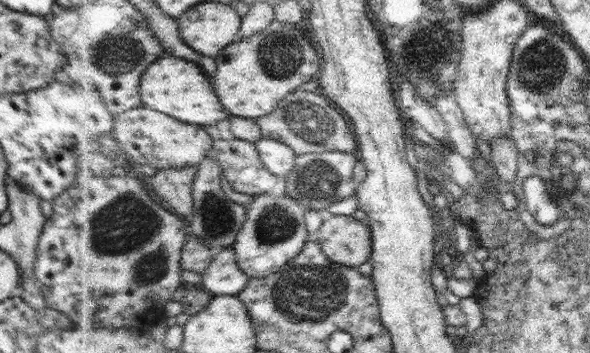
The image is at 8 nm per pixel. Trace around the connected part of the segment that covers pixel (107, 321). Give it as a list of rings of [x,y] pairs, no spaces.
[[[96,171],[92,175],[84,174],[81,181],[69,186],[52,203],[53,214],[46,218],[46,224],[43,226],[42,234],[37,246],[37,259],[35,262],[35,275],[39,280],[45,292],[51,296],[50,306],[55,307],[57,311],[64,312],[69,319],[74,320],[78,326],[94,326],[94,328],[104,328],[104,326],[116,326],[116,328],[136,328],[150,330],[154,324],[161,322],[166,318],[166,306],[168,302],[174,300],[178,292],[186,283],[182,277],[183,254],[188,242],[188,234],[192,234],[192,229],[187,221],[184,221],[180,215],[172,214],[160,206],[146,190],[142,184],[141,177],[132,176],[130,172],[106,173]]]

